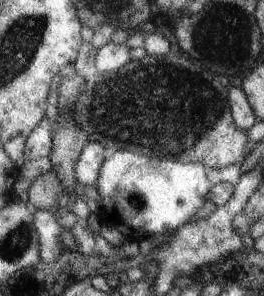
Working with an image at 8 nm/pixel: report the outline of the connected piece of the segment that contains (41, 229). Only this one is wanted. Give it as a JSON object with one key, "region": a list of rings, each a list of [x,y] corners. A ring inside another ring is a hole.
{"region":[[[36,209],[32,214],[32,228],[40,246],[40,262],[52,264],[54,260],[58,260],[66,248],[60,246],[60,234],[65,228],[62,228],[56,214],[52,210]]]}

